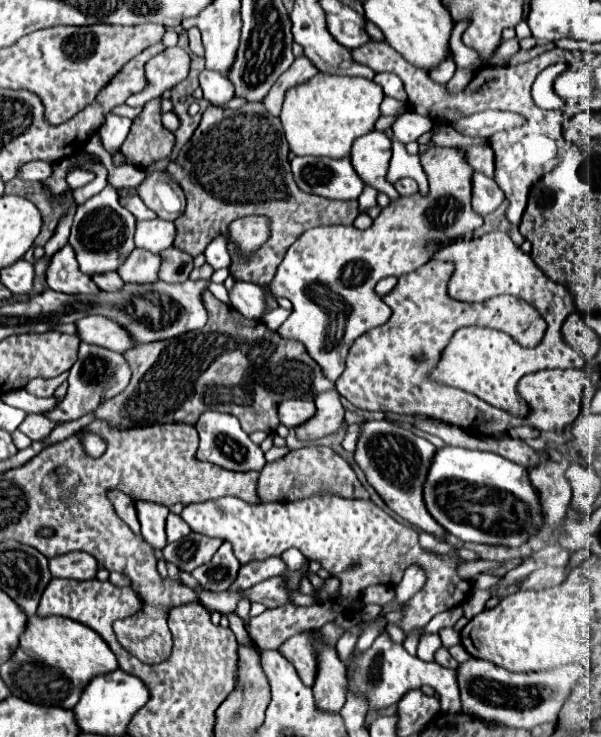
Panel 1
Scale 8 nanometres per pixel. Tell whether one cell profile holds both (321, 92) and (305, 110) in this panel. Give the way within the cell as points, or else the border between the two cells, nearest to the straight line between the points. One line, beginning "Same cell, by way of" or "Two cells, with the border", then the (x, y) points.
Same cell, by way of (312, 110)

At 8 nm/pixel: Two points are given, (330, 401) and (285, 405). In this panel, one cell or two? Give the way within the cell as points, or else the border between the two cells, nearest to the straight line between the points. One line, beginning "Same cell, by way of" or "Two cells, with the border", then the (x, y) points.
Two cells, with the border (294, 428), (297, 425), (304, 424), (306, 420), (312, 419), (314, 412), (316, 412), (316, 405), (314, 404), (314, 401)

